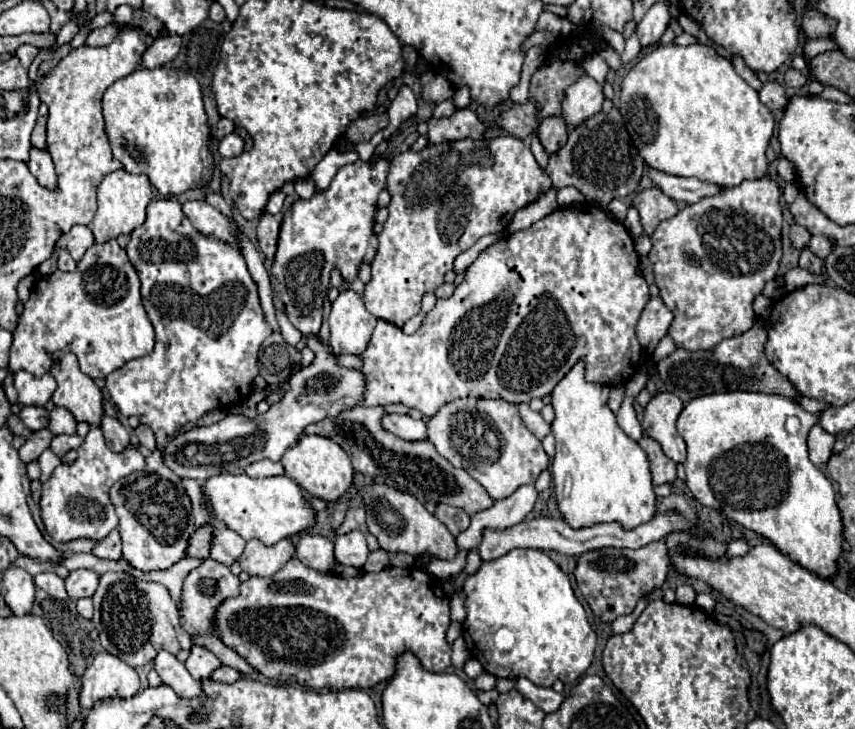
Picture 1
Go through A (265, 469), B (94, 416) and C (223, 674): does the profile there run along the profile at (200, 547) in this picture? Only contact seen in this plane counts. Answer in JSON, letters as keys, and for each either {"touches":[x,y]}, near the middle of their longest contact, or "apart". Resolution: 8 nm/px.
{"A":"apart","B":"apart","C":"apart"}

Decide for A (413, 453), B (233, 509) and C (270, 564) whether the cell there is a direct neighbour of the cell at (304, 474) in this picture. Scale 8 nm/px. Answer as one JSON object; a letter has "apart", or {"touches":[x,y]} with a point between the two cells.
{"A":{"touches":[336,444]},"B":{"touches":[293,480]},"C":"apart"}

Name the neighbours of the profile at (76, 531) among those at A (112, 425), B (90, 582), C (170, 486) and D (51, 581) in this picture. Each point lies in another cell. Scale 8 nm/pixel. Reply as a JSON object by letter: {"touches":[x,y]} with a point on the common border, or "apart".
{"A":{"touches":[108,445]},"B":"apart","C":{"touches":[116,482]},"D":"apart"}

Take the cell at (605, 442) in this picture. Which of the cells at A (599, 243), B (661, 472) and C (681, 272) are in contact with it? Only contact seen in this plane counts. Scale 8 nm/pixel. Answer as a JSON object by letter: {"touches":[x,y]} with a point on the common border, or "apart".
{"A":{"touches":[583,375]},"B":{"touches":[648,462]},"C":"apart"}

